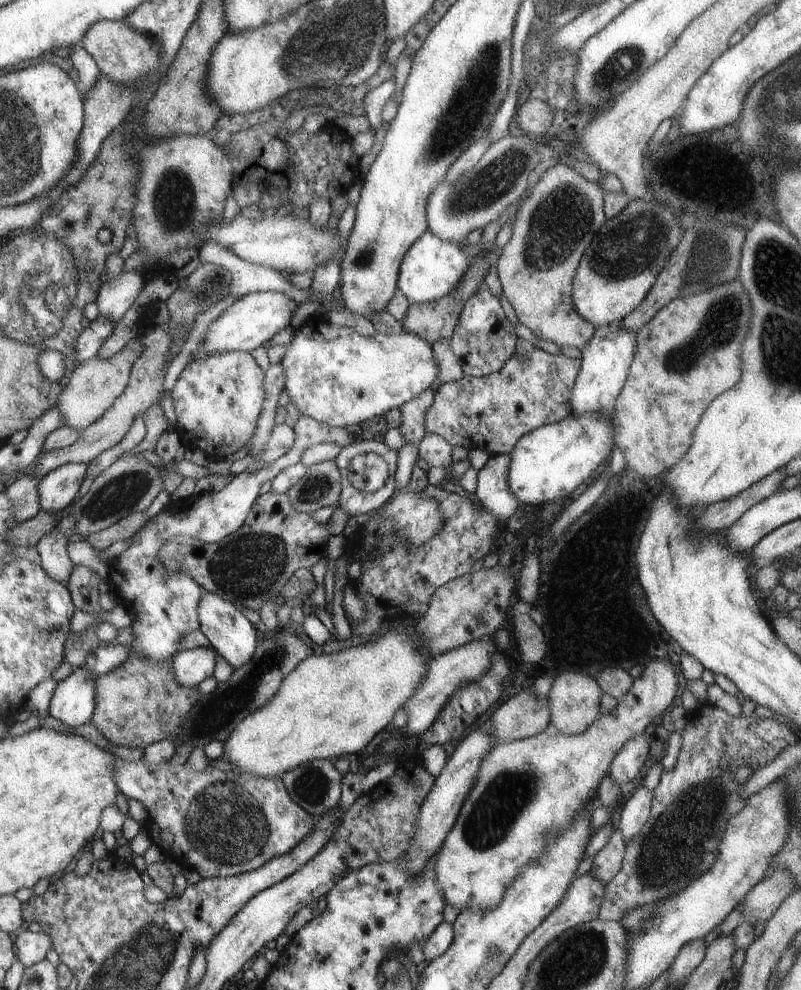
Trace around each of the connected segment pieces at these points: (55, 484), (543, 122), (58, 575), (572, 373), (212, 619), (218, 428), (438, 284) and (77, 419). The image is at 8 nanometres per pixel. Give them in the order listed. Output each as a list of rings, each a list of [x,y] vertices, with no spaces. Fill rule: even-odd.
[[[66,463],[39,480],[39,503],[42,509],[58,512],[66,508],[78,494],[86,476],[86,463]]]
[[[528,100],[526,104],[518,109],[516,117],[518,126],[526,131],[526,134],[536,140],[540,146],[548,143],[540,143],[538,137],[552,133],[552,120],[554,120],[553,110],[543,100]]]
[[[54,527],[36,544],[41,567],[48,573],[48,576],[66,584],[74,565],[67,551],[69,541],[65,532]]]
[[[517,338],[515,353],[496,372],[481,377],[464,375],[460,380],[441,384],[433,403],[425,414],[425,429],[428,434],[440,435],[450,446],[480,449],[489,455],[510,455],[519,438],[542,425],[552,424],[571,414],[569,400],[581,367],[580,359],[573,359],[537,349],[525,339]]]
[[[205,591],[198,605],[200,630],[208,638],[211,647],[217,654],[225,658],[226,662],[234,669],[246,664],[258,646],[261,639],[260,633],[250,620],[242,615],[240,609],[231,602],[225,601],[221,596]]]
[[[218,351],[188,363],[172,388],[176,430],[186,449],[199,448],[210,460],[222,460],[238,451],[255,434],[265,399],[265,372],[250,351]]]
[[[427,231],[415,240],[402,259],[397,280],[398,290],[407,296],[411,303],[425,303],[440,298],[459,283],[470,265],[470,258],[464,255],[459,245],[442,240]]]
[[[132,340],[119,353],[114,354],[109,359],[96,356],[78,363],[66,388],[60,393],[56,406],[61,410],[65,422],[64,426],[70,426],[81,432],[89,424],[98,420],[114,404],[116,398],[124,392],[132,365],[140,356],[142,349],[143,346],[138,340]]]

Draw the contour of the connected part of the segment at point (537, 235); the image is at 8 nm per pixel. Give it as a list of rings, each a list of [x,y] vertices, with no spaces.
[[[559,162],[550,167],[544,173],[542,173],[538,182],[534,186],[534,189],[523,200],[522,204],[519,205],[517,215],[513,220],[512,236],[502,248],[500,258],[497,260],[497,273],[503,288],[503,294],[513,306],[519,322],[528,326],[528,328],[532,330],[533,334],[535,334],[537,339],[540,338],[550,340],[550,342],[554,342],[554,344],[556,344],[558,347],[574,346],[574,348],[579,348],[582,350],[590,342],[590,339],[596,330],[596,327],[592,323],[589,323],[585,318],[582,318],[582,316],[580,316],[573,307],[573,280],[578,265],[584,256],[585,248],[588,248],[588,245],[590,242],[592,242],[592,237],[598,232],[598,230],[600,230],[600,228],[602,228],[604,222],[606,222],[607,216],[605,215],[605,202],[603,201],[605,191],[606,189],[601,185],[586,179],[584,176],[580,175],[575,168],[568,166],[568,164]]]

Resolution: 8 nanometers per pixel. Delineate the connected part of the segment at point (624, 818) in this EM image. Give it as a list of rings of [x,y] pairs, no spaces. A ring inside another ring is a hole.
[[[637,787],[635,792],[626,799],[624,807],[620,812],[619,828],[627,843],[648,820],[651,811],[653,794],[645,787]]]

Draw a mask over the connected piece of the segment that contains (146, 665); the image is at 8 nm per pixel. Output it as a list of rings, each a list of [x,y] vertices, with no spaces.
[[[134,651],[128,655],[128,661],[98,676],[96,706],[90,722],[109,742],[121,747],[144,749],[180,732],[181,725],[202,694],[198,686],[187,687],[177,683],[173,658],[155,661]]]

